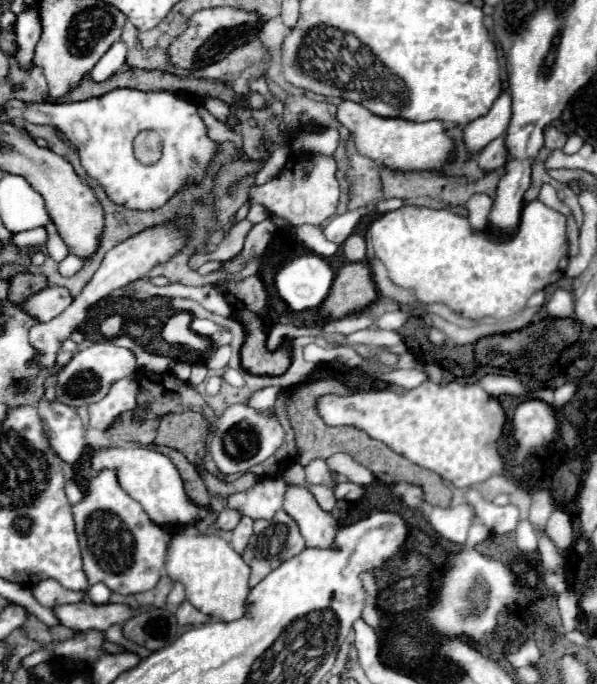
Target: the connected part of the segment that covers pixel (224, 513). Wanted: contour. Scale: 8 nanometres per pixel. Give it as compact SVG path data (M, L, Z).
M224 507L220 511L220 515L218 515L216 525L218 525L218 529L234 529L240 523L240 519L242 519L242 513L240 511L230 509L230 507Z

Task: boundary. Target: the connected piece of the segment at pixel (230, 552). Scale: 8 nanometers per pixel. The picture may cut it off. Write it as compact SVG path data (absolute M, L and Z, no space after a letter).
M182 529L176 531L168 541L166 575L174 583L182 583L186 589L186 599L212 619L234 621L236 617L244 615L246 597L250 593L248 573L250 569L244 565L244 559L220 535Z

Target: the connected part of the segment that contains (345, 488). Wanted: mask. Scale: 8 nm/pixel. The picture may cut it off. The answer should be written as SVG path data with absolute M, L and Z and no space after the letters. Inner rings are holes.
M344 481L344 483L338 483L336 489L334 489L334 495L336 499L346 499L346 501L356 501L358 497L362 497L362 487L356 485L356 483L350 483L350 481Z

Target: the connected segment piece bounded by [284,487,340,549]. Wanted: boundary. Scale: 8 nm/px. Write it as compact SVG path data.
M288 487L284 511L298 523L298 529L306 541L306 547L316 549L338 549L336 533L338 521L320 509L314 495L308 489Z

